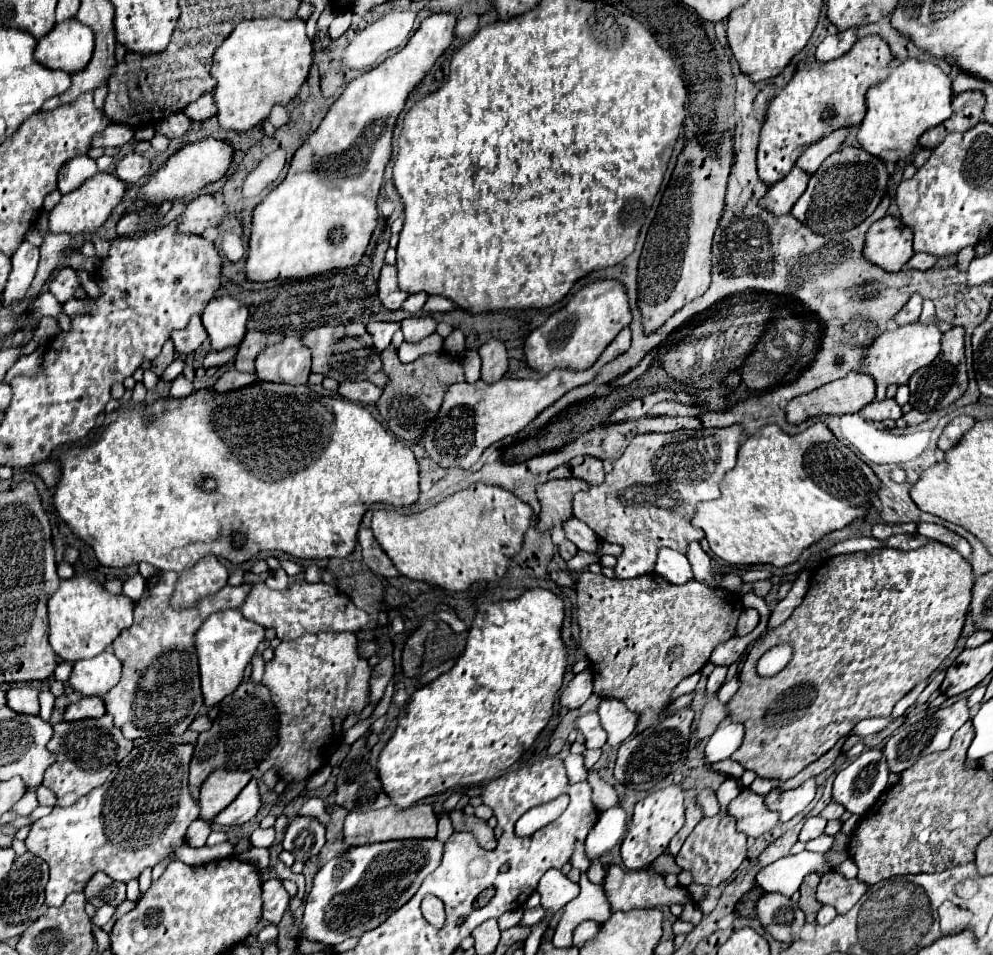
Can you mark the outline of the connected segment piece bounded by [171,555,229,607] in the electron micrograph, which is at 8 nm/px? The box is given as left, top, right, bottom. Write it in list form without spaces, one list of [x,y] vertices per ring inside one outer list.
[[[211,555],[199,561],[193,569],[181,573],[177,581],[177,591],[173,595],[175,607],[193,605],[197,599],[211,595],[227,585],[227,569]]]

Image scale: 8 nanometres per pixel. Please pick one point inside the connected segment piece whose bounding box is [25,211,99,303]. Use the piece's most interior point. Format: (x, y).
(56, 252)

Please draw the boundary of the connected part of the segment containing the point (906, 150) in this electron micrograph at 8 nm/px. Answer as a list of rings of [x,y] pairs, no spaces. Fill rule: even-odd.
[[[907,59],[905,63],[891,67],[889,79],[879,83],[877,87],[871,87],[867,93],[867,115],[863,119],[863,123],[859,125],[859,133],[857,133],[857,141],[859,145],[871,153],[873,157],[885,161],[885,163],[897,163],[901,159],[905,159],[907,155],[913,153],[913,149],[919,143],[919,137],[931,129],[941,125],[945,119],[951,117],[951,99],[953,99],[953,91],[951,91],[951,77],[945,75],[937,65],[933,63],[923,63],[917,59]]]

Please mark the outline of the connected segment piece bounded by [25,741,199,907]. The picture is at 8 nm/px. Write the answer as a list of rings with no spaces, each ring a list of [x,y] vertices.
[[[161,741],[139,745],[117,765],[101,787],[93,789],[71,807],[53,807],[47,817],[31,825],[31,833],[25,841],[27,849],[49,865],[49,883],[45,887],[47,907],[59,907],[69,893],[83,891],[97,871],[127,883],[139,879],[147,867],[155,867],[165,859],[177,859],[175,849],[185,843],[187,827],[199,817],[199,805],[191,797],[187,783],[191,755],[193,745],[171,745]]]

